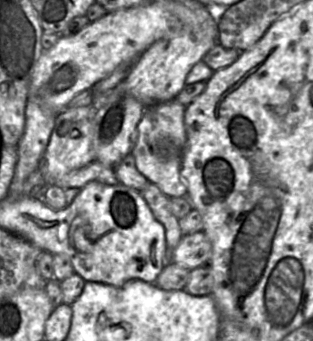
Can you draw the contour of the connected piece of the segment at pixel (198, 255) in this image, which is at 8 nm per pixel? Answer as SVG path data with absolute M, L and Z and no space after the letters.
M201 232L183 236L177 247L169 253L170 262L189 271L207 265L212 255L212 245Z

